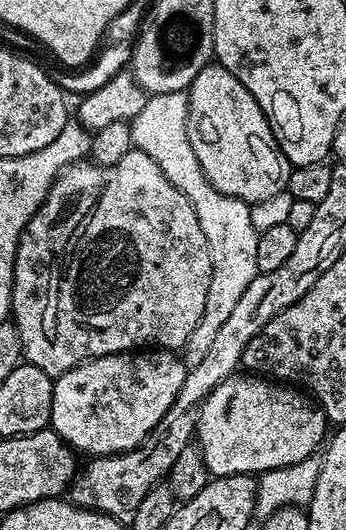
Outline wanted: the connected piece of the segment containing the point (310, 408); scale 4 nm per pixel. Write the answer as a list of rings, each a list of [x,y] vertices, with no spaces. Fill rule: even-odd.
[[[236,373],[221,381],[200,407],[197,442],[212,476],[258,476],[316,454],[328,438],[327,427],[327,414],[302,390],[255,373]]]

